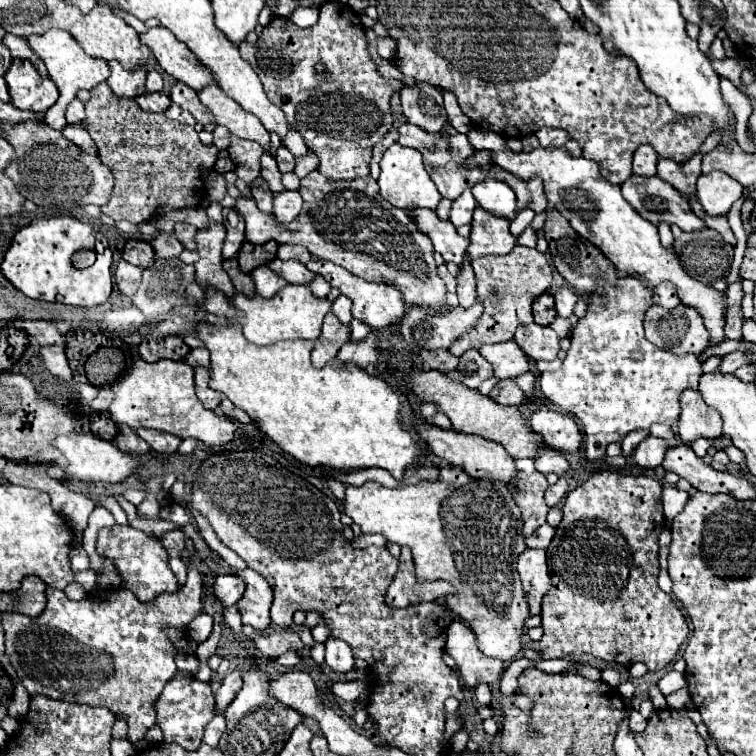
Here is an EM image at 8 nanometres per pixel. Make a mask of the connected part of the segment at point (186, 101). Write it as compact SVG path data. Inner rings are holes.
M174 83L172 89L170 89L170 99L172 99L172 103L176 103L178 107L190 111L198 123L206 125L206 123L212 123L212 121L214 121L212 113L200 103L198 93L196 93L194 89L190 89L188 85Z

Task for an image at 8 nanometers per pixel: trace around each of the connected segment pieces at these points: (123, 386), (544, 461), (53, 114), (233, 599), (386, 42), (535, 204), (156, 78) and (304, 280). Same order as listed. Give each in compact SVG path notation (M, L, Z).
M156 361L140 363L116 385L116 397L108 407L116 425L130 425L132 429L148 427L172 433L180 439L192 437L206 447L220 447L234 439L236 425L226 415L216 415L206 409L194 393L194 369L184 361Z
M552 449L542 451L540 457L538 457L534 463L536 463L536 469L538 469L540 473L544 473L544 475L556 473L558 477L562 477L562 475L570 469L570 465L568 465L568 461L564 459L564 455L562 455L560 451L552 451Z
M50 29L46 35L32 35L32 37L28 37L28 43L30 43L32 51L36 51L38 57L44 61L44 65L48 67L50 79L58 85L58 91L60 91L58 101L45 113L44 121L48 126L54 127L56 131L62 131L66 127L64 113L66 113L68 103L76 97L76 93L80 89L90 89L90 87L96 87L98 83L106 81L110 75L108 63L104 59L86 55L82 51L82 47L76 43L76 39L62 29Z
M220 575L214 581L214 593L222 601L224 607L238 603L242 599L244 591L246 591L244 581L238 579L238 575Z
M378 37L378 53L384 57L384 59L394 59L394 41L390 37Z
M528 179L528 191L531 194L529 208L537 213L545 211L548 206L548 201L544 189L542 189L540 179Z
M154 69L148 71L146 91L162 91L162 75L158 71L154 71Z
M272 259L268 261L268 267L272 271L276 271L278 275L282 275L288 283L294 283L294 285L308 285L312 279L314 279L314 273L306 269L304 263L300 261L282 261L282 259Z

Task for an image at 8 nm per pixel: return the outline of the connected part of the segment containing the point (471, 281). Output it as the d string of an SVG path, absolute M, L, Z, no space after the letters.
M464 257L464 263L460 267L458 279L458 299L462 307L470 307L476 301L476 279L474 271L470 267L470 257Z

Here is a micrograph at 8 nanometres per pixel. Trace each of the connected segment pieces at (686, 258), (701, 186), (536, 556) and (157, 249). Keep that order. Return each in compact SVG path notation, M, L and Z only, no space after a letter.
M672 227L674 251L678 251L680 263L688 275L702 283L714 283L730 275L734 249L712 229L698 231L698 235L684 233L680 227Z
M710 171L708 175L698 177L698 201L702 203L708 215L726 215L736 199L740 199L744 187L724 175L724 171Z
M526 549L518 557L518 573L520 573L520 581L530 605L530 615L540 615L542 597L548 593L548 587L550 587L546 551Z
M160 233L152 239L152 249L156 253L158 259L172 259L172 257L178 257L182 253L182 243L176 239L174 233Z

